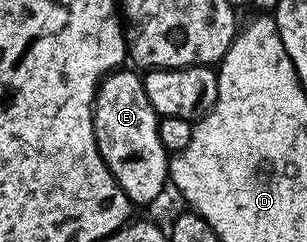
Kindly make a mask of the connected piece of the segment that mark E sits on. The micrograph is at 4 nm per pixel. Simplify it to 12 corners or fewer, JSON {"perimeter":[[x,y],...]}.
{"perimeter":[[134,69],[95,94],[101,160],[136,207],[169,186],[159,113]]}

